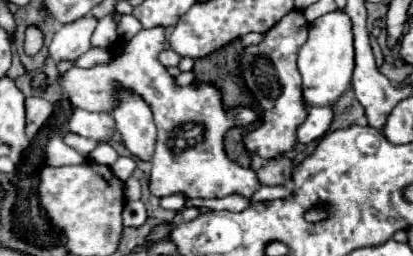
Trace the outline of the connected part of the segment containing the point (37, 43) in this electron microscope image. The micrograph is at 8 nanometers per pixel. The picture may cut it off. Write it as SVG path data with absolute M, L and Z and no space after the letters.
M35 26L27 28L25 52L27 52L27 54L35 54L35 52L39 52L39 50L41 50L41 46L43 46L43 34L41 34Z

